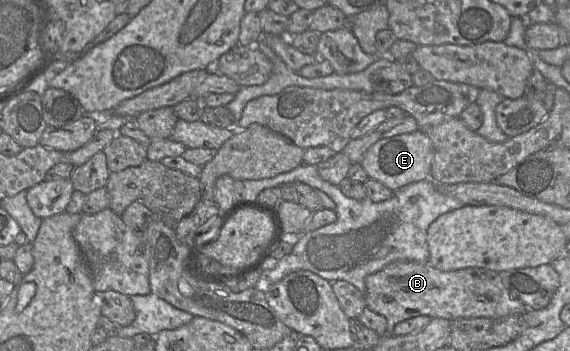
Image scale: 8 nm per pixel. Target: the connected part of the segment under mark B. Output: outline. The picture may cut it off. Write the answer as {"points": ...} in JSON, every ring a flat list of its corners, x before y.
{"points":[[398,261,366,276,365,286,366,306,386,318,388,335,393,335,397,323,421,315,453,321,480,317,497,319,531,310,511,297,498,272,479,267,441,271,429,262]]}

